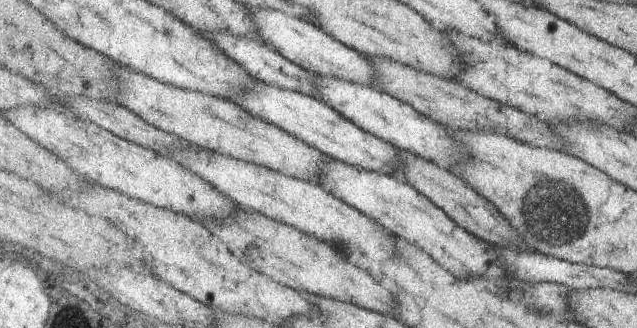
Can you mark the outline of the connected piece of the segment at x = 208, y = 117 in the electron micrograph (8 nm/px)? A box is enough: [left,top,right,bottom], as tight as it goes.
[117,64,331,184]

